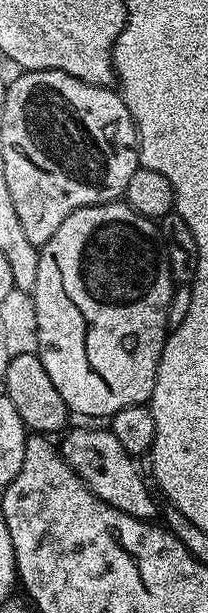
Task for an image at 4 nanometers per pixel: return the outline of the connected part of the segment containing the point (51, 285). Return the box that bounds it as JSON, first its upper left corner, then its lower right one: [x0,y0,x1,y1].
[33,200,173,420]

